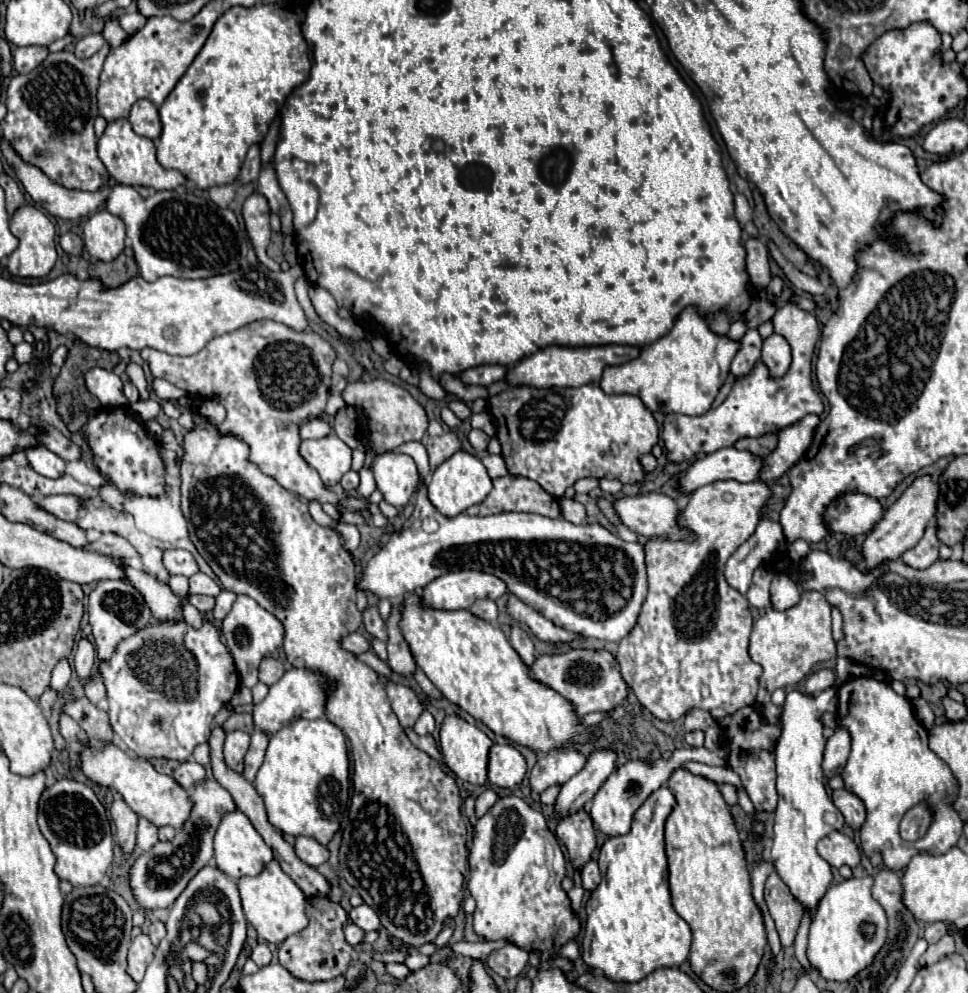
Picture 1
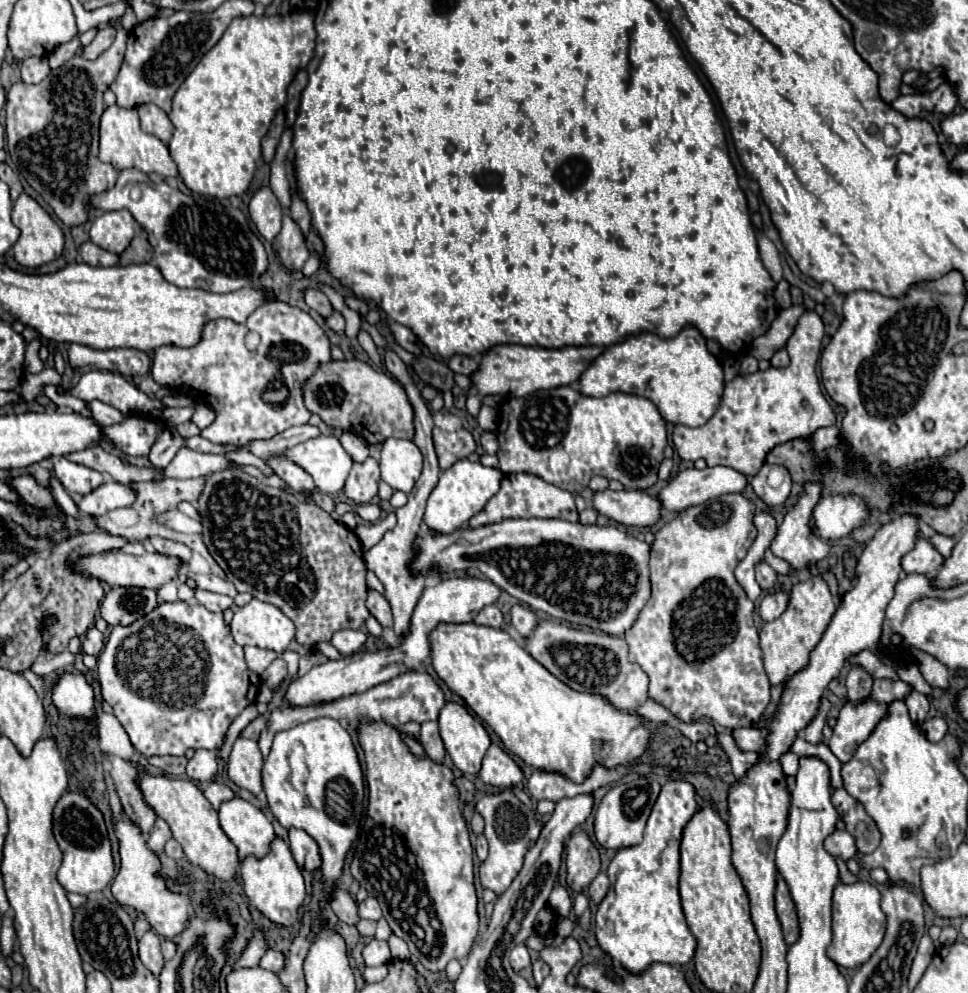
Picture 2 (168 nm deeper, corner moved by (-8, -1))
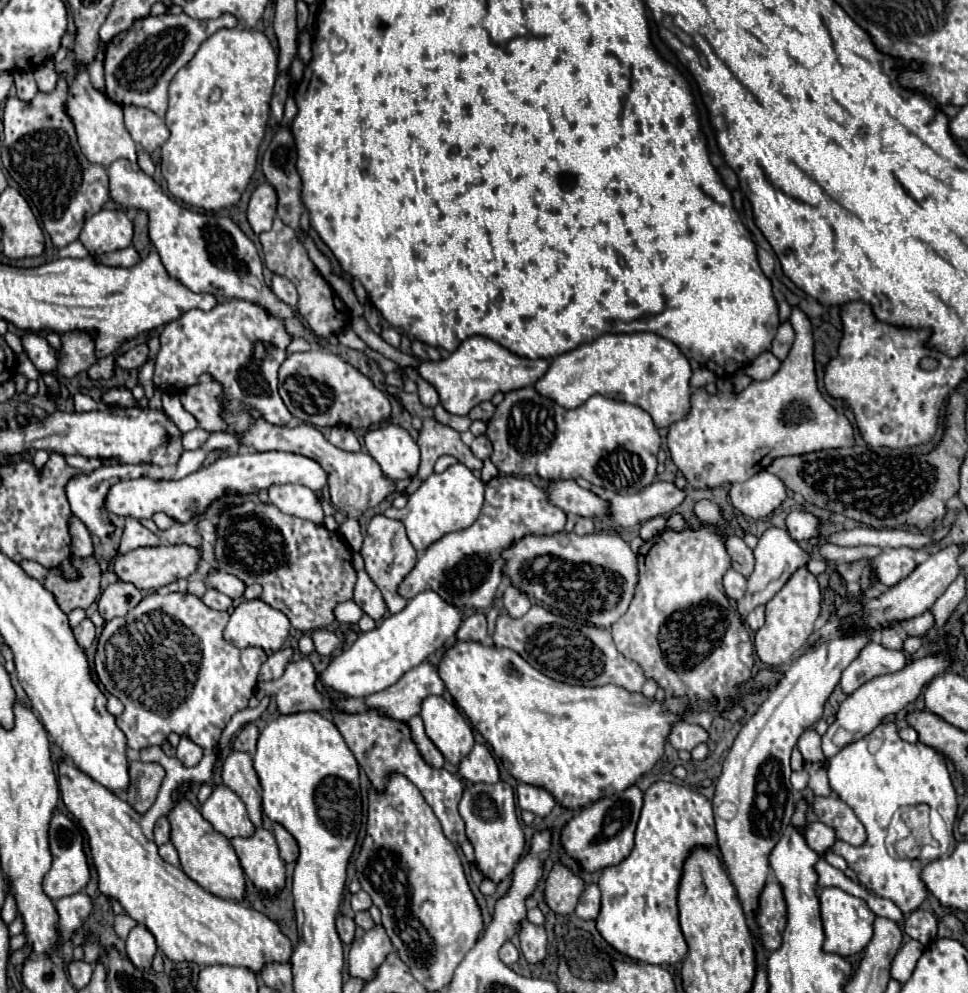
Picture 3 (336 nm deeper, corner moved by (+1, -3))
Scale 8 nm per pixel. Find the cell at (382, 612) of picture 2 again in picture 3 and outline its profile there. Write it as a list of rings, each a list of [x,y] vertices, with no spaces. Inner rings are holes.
[[[365,570],[357,572],[357,584],[355,584],[355,592],[353,592],[353,602],[365,612],[369,614],[373,620],[381,620],[387,612],[387,604],[383,600],[381,590],[375,586],[375,582],[369,578],[369,574]]]

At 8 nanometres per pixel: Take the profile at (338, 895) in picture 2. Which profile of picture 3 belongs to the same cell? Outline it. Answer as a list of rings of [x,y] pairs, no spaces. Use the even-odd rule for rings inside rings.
[[[339,916],[337,918],[337,932],[343,940],[343,944],[351,944],[353,942],[353,936],[355,936],[355,922],[353,918],[347,918],[347,916]]]

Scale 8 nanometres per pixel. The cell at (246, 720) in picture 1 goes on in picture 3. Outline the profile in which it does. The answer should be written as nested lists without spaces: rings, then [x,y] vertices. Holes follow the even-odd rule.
[[[247,724],[241,728],[241,732],[233,738],[231,748],[233,750],[243,750],[247,754],[255,754],[255,744],[257,744],[257,726],[255,724]]]

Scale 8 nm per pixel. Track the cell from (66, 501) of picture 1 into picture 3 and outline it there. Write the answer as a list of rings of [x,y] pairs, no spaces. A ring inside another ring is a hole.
[[[243,450],[239,454],[227,454],[217,458],[213,464],[199,468],[197,472],[187,474],[181,480],[165,480],[165,478],[149,478],[141,476],[135,480],[119,482],[111,488],[105,508],[119,516],[133,516],[137,520],[151,518],[155,512],[167,514],[175,522],[189,522],[201,514],[219,498],[229,494],[257,494],[259,490],[269,490],[277,484],[301,484],[319,492],[327,484],[327,474],[317,462],[311,458],[303,458],[299,454],[287,452],[251,452]]]

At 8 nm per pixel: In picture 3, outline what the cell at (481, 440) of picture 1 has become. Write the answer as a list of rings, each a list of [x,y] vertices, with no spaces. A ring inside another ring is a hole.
[[[475,436],[473,444],[471,444],[471,452],[477,458],[481,458],[481,460],[489,458],[491,456],[491,442],[489,442],[489,438],[487,436]]]

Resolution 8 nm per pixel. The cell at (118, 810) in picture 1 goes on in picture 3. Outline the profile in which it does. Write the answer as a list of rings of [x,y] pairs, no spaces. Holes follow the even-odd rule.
[[[131,762],[131,784],[137,788],[135,800],[129,800],[129,804],[145,814],[161,788],[161,782],[165,778],[165,770],[157,762]]]

